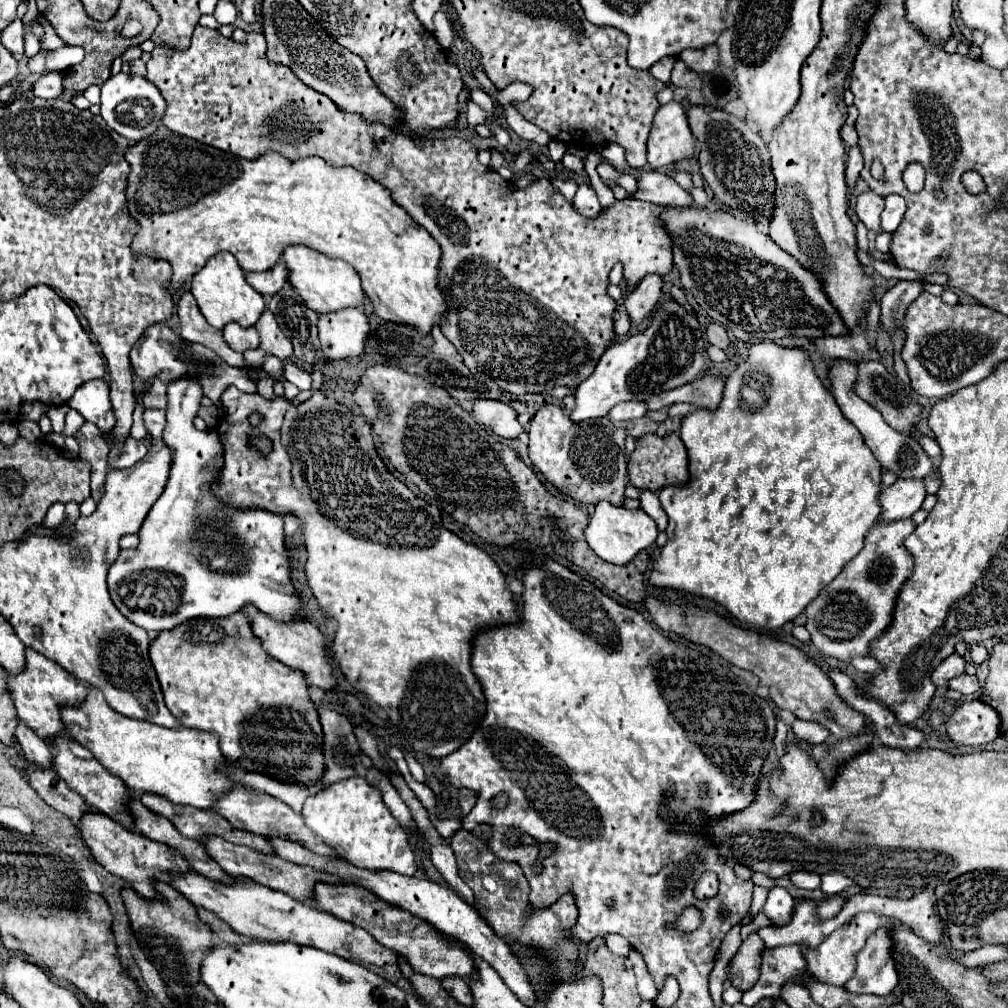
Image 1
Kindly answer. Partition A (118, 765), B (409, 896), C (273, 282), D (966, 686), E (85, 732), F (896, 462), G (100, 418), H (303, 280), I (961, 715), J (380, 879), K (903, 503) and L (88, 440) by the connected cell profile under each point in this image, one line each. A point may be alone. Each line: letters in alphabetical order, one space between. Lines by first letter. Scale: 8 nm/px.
A E
B J
C
D
F
G
H
I
K
L

